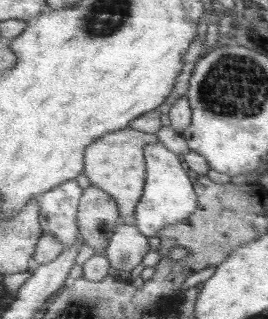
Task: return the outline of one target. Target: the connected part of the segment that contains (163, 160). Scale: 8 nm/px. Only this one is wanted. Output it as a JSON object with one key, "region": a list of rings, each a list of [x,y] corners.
{"region":[[[149,144],[145,148],[145,166],[148,170],[145,180],[145,194],[141,197],[135,212],[134,225],[147,238],[156,236],[166,225],[182,223],[197,211],[196,195],[192,181],[182,169],[180,159],[164,149],[162,144]]]}

